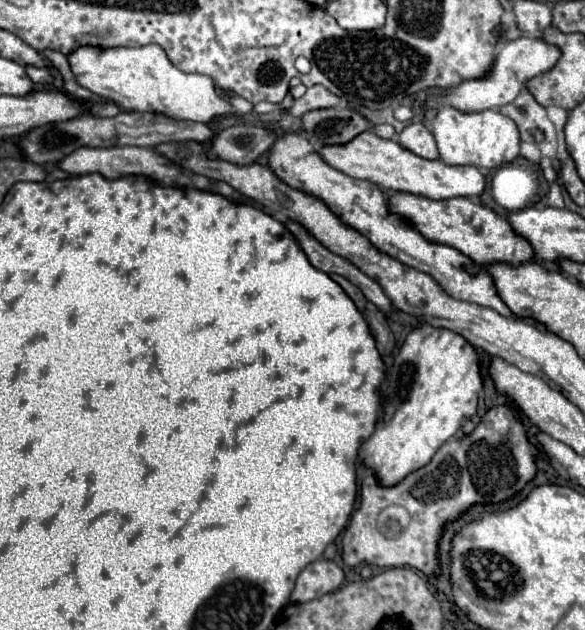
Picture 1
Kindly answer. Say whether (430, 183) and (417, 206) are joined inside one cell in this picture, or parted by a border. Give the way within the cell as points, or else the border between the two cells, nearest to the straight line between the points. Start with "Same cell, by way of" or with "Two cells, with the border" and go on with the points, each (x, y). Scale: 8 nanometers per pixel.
Two cells, with the border (391, 193), (412, 193), (413, 195), (428, 197), (432, 200), (452, 199), (453, 197), (470, 197), (478, 200)

